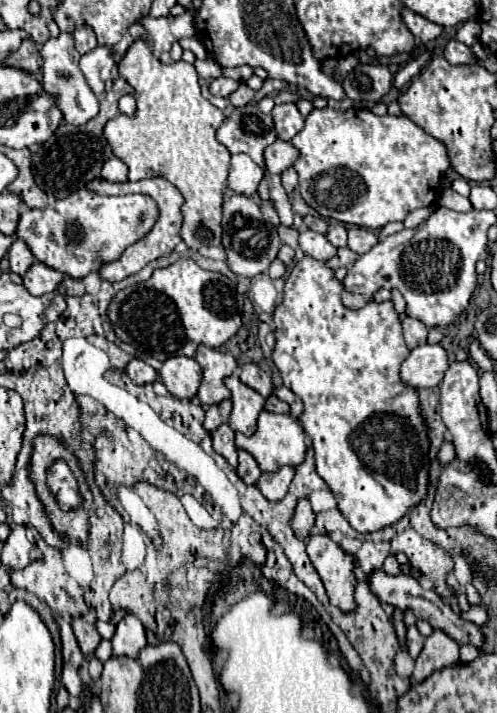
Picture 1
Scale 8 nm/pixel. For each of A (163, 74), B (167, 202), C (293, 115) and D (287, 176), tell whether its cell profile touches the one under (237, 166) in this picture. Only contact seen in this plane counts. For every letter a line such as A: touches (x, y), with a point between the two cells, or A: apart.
A: touches (227, 172)
B: apart
C: apart
D: apart

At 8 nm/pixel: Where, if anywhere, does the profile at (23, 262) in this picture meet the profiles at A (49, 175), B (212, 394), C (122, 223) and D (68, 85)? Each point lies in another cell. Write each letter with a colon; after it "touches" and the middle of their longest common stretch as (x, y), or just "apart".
A: apart
B: apart
C: touches (27, 246)
D: apart

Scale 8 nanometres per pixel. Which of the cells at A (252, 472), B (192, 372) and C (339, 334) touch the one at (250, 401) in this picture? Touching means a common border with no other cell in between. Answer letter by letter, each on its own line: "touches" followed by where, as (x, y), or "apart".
A: apart
B: apart
C: apart

